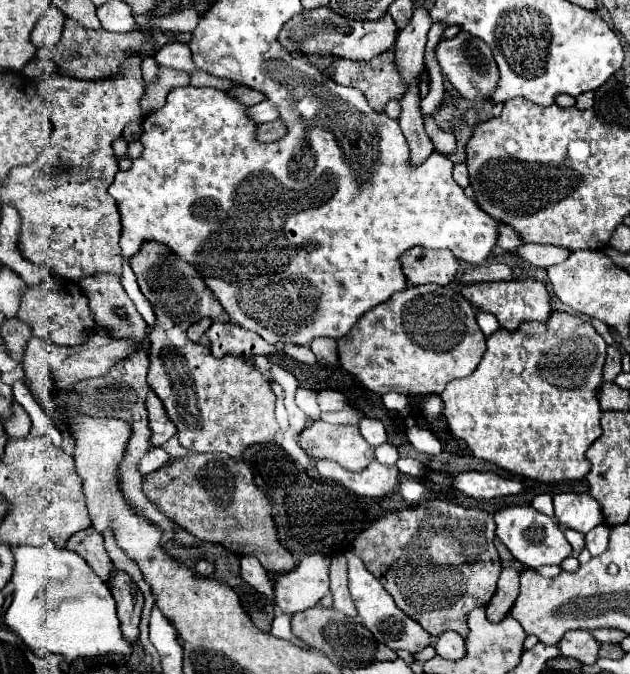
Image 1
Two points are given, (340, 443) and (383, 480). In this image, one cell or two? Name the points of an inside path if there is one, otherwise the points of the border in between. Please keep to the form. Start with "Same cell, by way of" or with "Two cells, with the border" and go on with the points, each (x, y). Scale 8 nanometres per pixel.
Two cells, with the border (314, 462), (330, 460), (348, 471), (360, 472), (370, 469), (375, 461)

